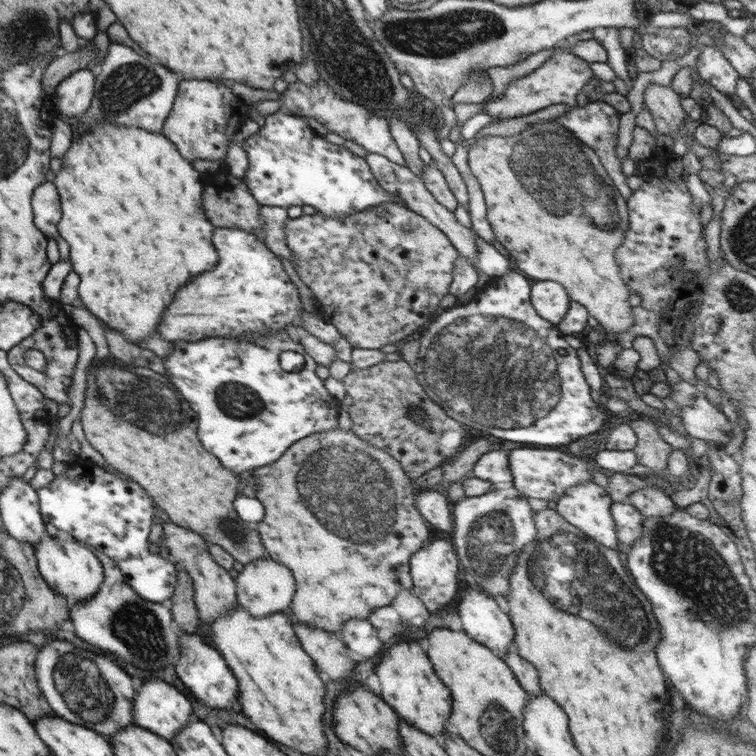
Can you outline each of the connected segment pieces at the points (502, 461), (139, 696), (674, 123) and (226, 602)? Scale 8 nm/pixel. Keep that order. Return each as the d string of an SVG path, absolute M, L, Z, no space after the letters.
M494 448L483 454L473 466L473 476L492 483L512 482L508 455L504 448Z
M157 677L143 681L133 700L133 721L155 735L171 742L174 735L194 719L193 708L185 693L181 693L172 684Z
M648 83L643 95L658 133L674 138L679 128L688 120L682 109L681 98L670 87L658 83Z
M170 521L163 523L163 536L158 541L157 548L166 551L174 561L184 564L184 570L193 580L194 598L200 622L211 625L220 615L225 615L232 610L232 607L238 605L238 602L235 579L212 558L208 550L209 545L197 532Z

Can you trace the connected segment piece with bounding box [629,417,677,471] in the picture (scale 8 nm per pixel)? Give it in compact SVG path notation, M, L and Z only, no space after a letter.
M632 417L629 426L637 436L636 446L631 450L637 456L637 462L652 470L666 470L668 455L677 449L660 436L660 424Z

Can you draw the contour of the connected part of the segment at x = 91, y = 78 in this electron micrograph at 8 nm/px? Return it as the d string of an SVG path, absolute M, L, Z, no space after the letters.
M90 69L73 72L65 78L54 94L58 98L58 114L68 117L82 116L90 108L94 96L95 74Z

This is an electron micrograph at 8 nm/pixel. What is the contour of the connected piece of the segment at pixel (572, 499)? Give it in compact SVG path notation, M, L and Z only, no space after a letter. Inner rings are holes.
M592 481L577 485L564 492L557 501L556 512L594 539L604 551L617 551L619 540L611 515L613 501L607 490Z

